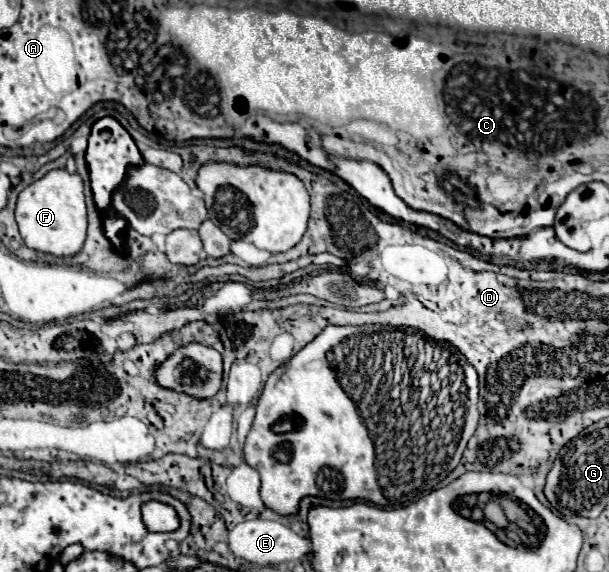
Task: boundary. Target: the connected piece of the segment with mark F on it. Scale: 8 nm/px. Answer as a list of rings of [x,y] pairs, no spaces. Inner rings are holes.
[[[54,169],[40,181],[34,181],[18,195],[16,223],[26,247],[56,257],[74,257],[86,241],[86,203],[80,175]]]

